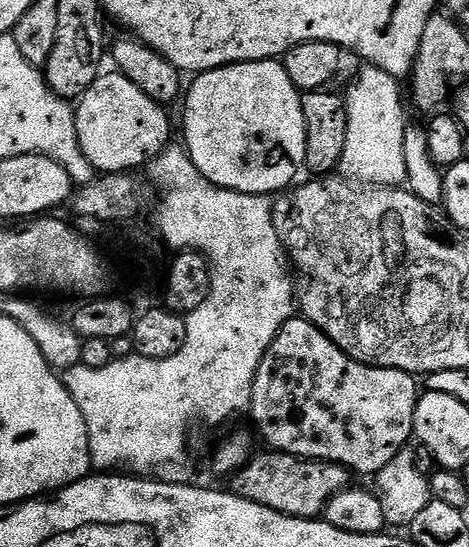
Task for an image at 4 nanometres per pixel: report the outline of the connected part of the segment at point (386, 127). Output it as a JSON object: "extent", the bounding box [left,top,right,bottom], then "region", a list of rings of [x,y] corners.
{"extent":[341,66,408,185],"region":[[[373,66],[363,69],[355,78],[350,93],[344,96],[348,110],[348,139],[344,141],[341,175],[364,184],[405,185],[404,134],[408,121],[402,109],[402,96],[398,93],[399,81]]]}

